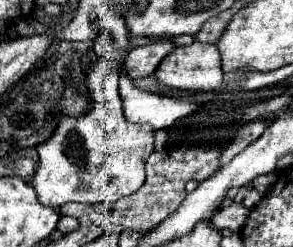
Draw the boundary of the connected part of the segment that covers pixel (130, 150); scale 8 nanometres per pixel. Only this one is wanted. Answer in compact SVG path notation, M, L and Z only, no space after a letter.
M99 58L85 74L93 106L83 116L61 116L49 140L37 146L39 166L33 188L43 206L59 208L67 202L103 204L135 194L145 182L145 162L153 152L155 128L151 124L131 124L123 116L119 98L119 62Z

